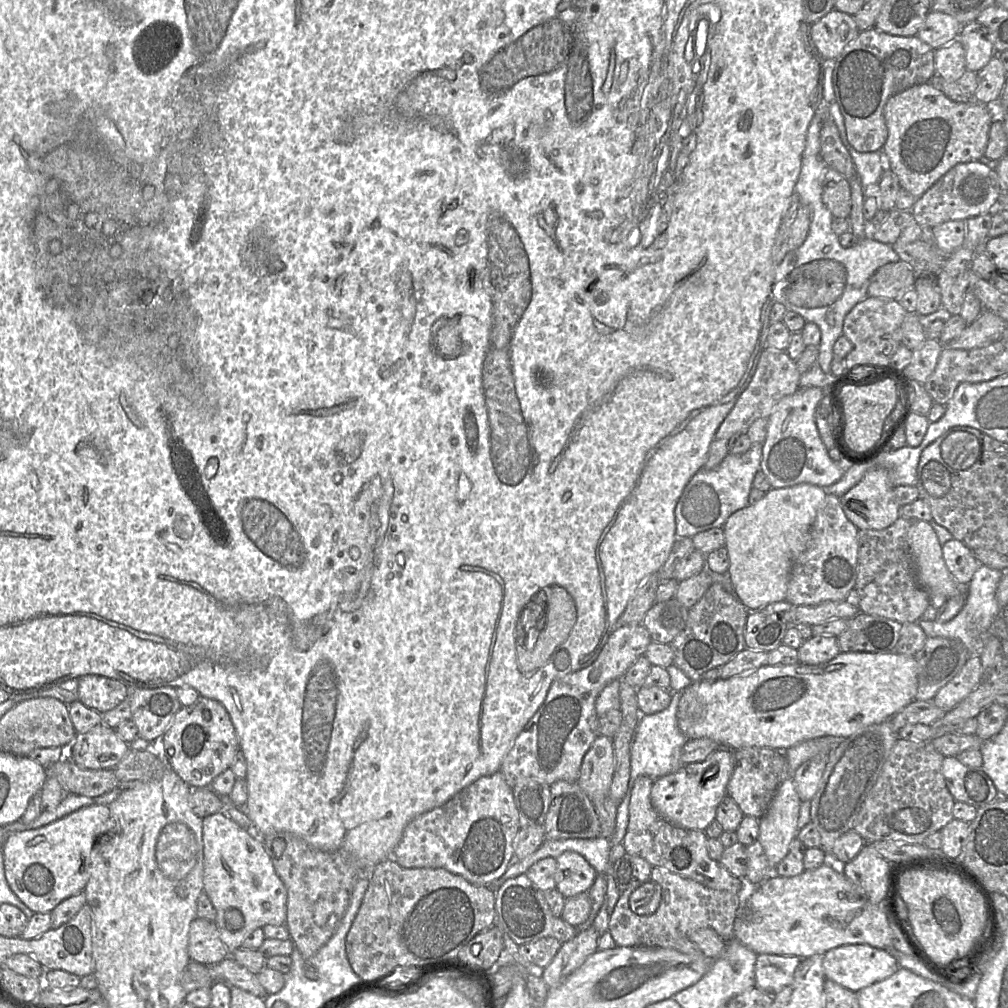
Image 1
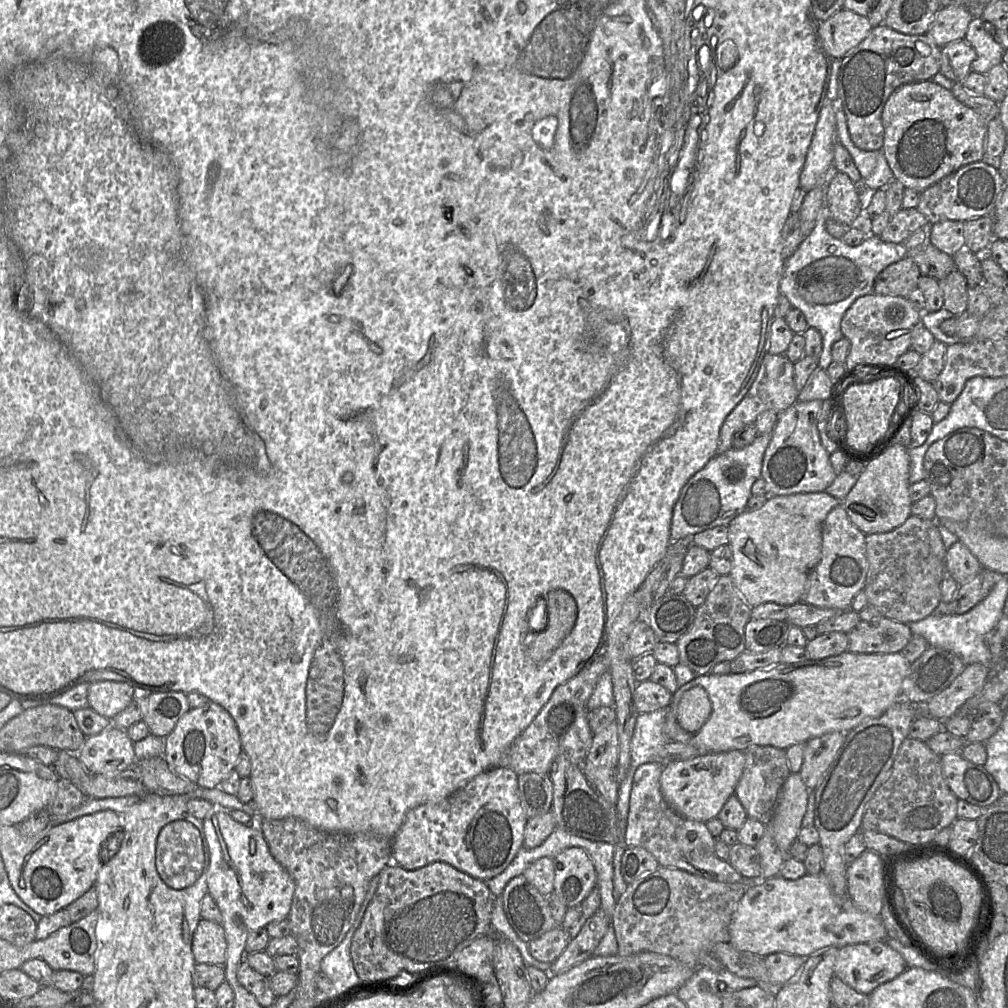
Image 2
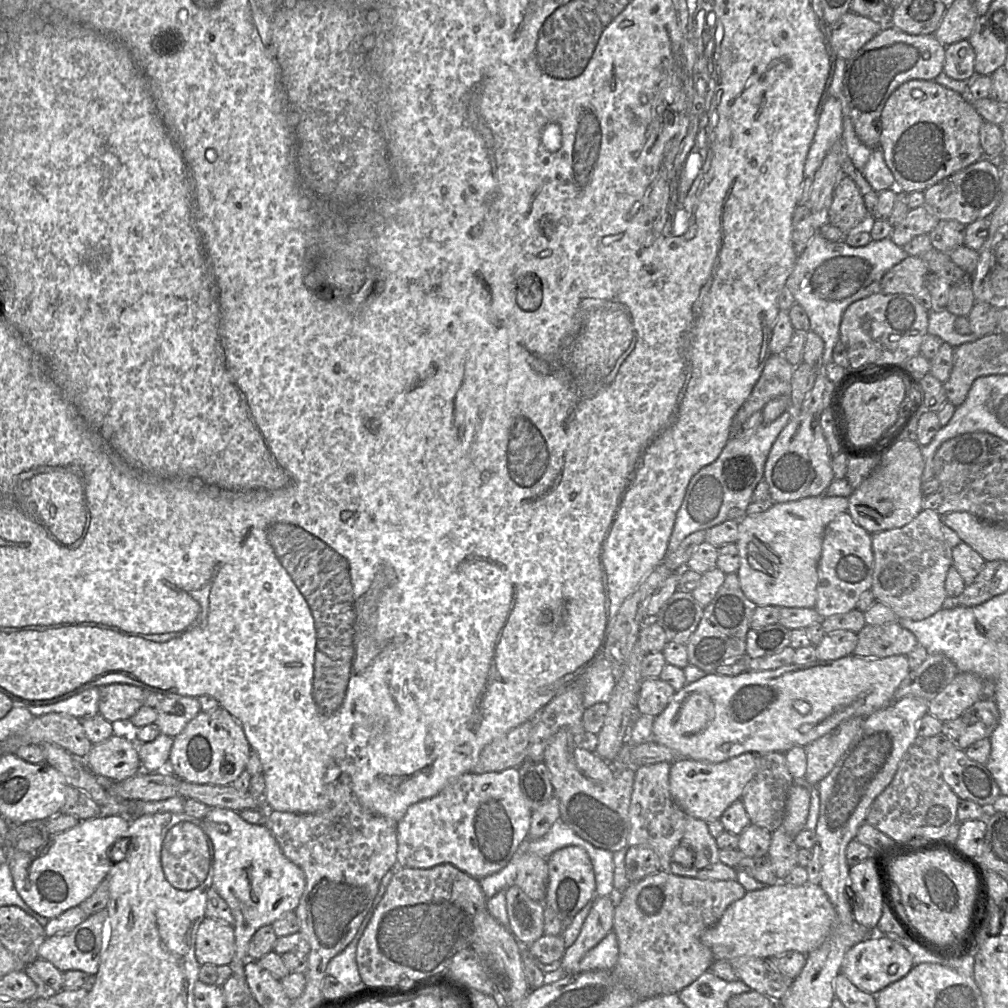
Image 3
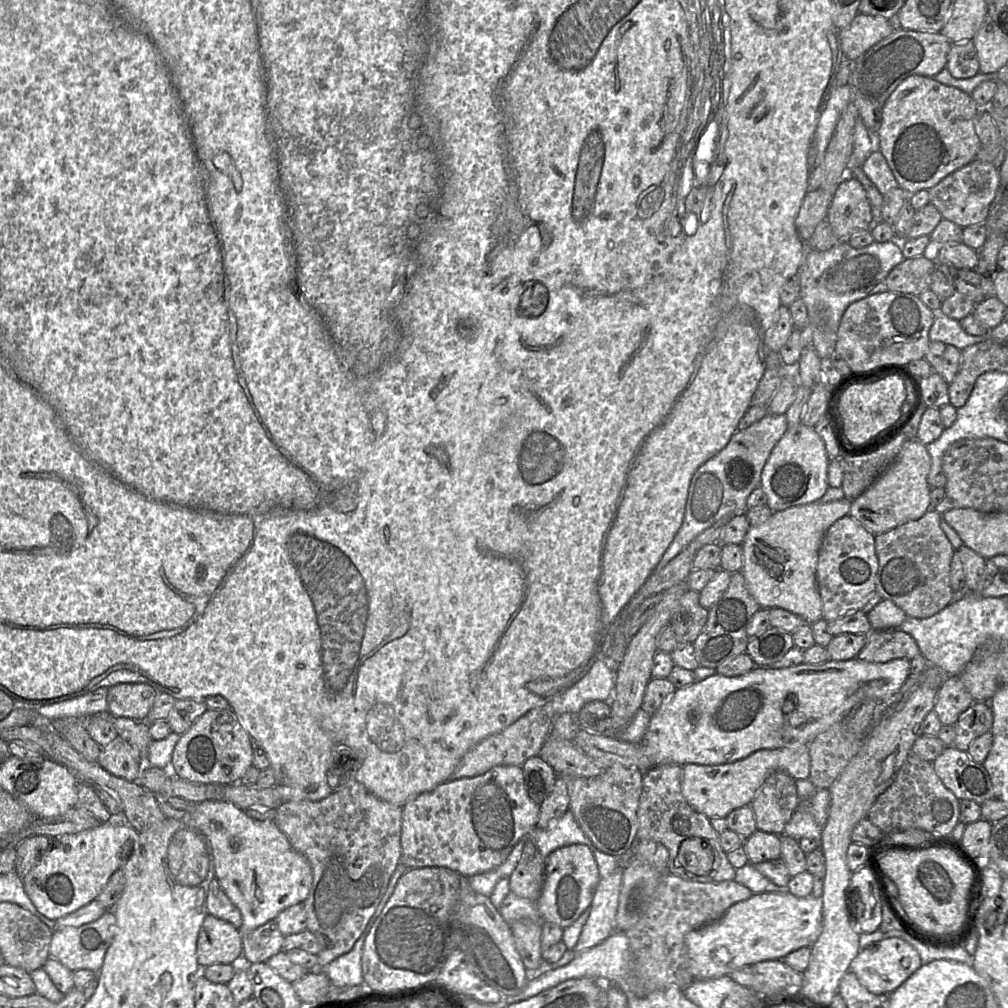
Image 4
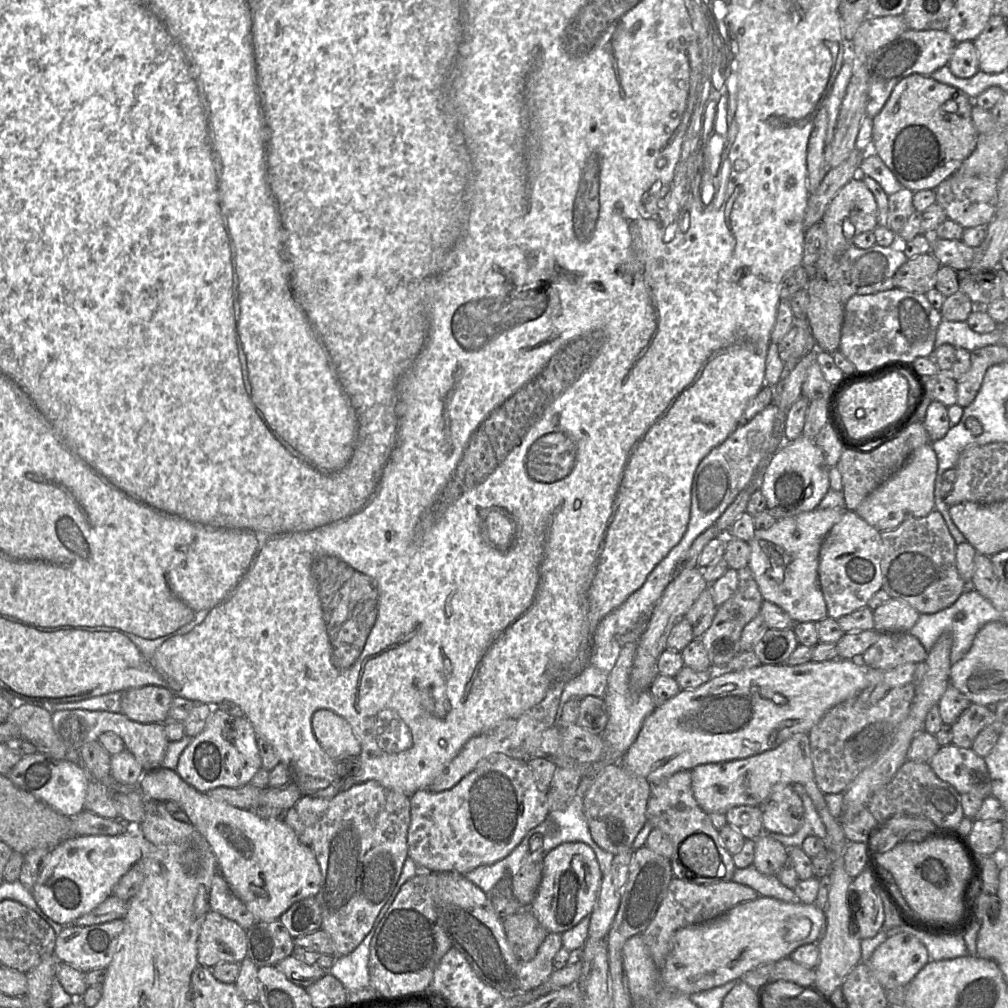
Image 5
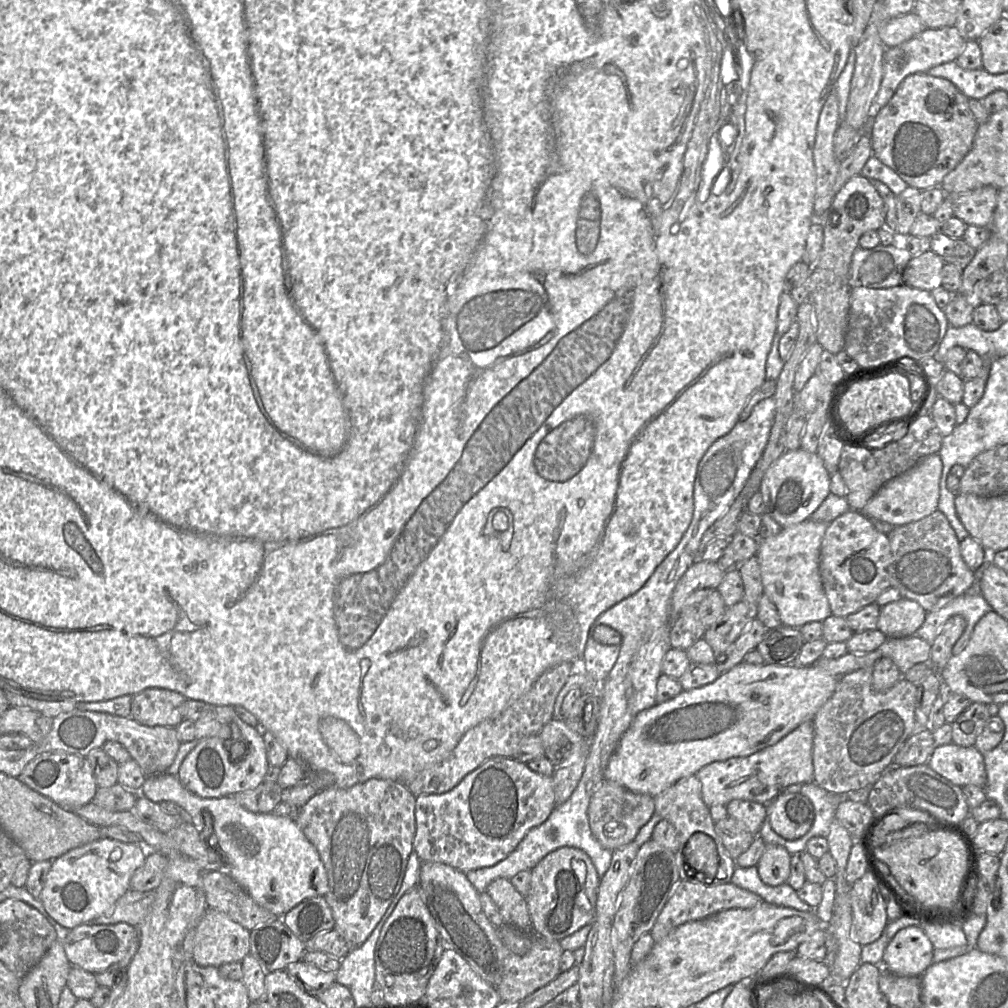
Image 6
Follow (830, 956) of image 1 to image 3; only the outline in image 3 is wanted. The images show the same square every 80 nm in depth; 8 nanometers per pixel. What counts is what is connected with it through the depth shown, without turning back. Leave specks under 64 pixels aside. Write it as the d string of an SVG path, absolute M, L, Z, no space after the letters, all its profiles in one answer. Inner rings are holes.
M879 934L852 946L843 958L840 973L861 991L876 995L888 985L905 977L913 967L912 955L903 945Z

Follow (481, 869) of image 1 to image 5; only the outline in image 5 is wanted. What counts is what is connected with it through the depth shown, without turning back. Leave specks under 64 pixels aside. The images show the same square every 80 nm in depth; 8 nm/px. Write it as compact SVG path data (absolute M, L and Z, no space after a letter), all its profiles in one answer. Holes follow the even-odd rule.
M493 754L451 789L442 792L419 790L410 797L410 824L407 833L408 857L419 869L465 874L483 865L492 865L507 857L525 835L543 823L550 811L547 793L540 791L528 764L503 754Z

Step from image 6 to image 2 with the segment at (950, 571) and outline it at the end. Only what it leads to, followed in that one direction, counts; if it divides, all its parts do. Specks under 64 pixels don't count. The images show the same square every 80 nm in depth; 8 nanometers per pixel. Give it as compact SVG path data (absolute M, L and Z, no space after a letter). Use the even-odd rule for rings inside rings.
M911 515L901 526L886 533L869 534L865 537L868 572L863 591L868 604L873 605L881 616L900 623L911 623L931 615L941 601L940 584L946 573L945 560L937 558L929 542L929 529L936 520Z

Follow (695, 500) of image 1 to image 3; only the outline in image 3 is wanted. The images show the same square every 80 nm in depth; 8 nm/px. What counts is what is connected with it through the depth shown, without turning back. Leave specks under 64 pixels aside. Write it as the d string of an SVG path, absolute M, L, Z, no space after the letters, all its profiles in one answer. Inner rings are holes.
M787 410L770 424L762 424L750 438L730 437L717 459L691 478L676 514L668 553L675 551L694 532L705 531L728 520L740 520L746 515L753 491L764 479L764 467L772 445L792 416L793 411Z

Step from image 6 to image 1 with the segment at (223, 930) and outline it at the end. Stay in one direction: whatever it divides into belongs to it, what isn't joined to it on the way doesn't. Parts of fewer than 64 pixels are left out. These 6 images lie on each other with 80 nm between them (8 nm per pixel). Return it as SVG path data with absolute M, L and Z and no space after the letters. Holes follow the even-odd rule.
M195 918L189 930L188 954L190 960L212 965L230 955L222 942L214 921Z

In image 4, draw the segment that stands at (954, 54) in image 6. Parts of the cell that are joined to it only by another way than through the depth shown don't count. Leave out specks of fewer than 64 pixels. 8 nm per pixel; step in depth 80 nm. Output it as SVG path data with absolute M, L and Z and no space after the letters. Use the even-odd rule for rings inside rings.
M895 27L889 36L852 60L852 71L847 84L851 91L851 102L870 132L878 131L885 101L896 87L912 75L934 77L938 74L946 67L952 44L954 43L940 32L920 32Z

